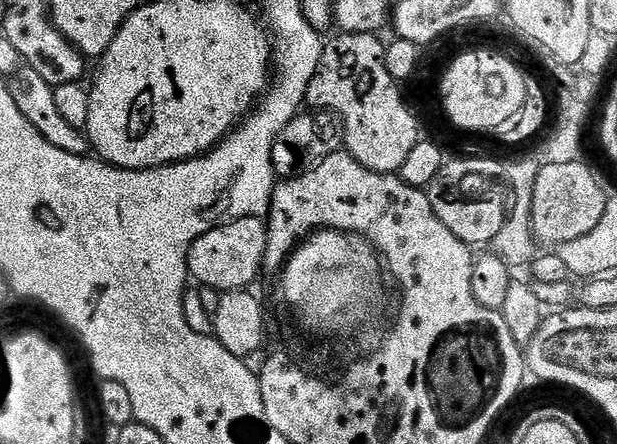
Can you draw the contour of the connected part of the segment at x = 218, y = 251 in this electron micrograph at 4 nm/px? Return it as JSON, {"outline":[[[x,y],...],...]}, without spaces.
{"outline":[[[241,217],[238,221],[229,221],[225,225],[217,225],[211,231],[207,231],[207,235],[203,235],[199,238],[197,242],[193,244],[191,247],[191,251],[189,252],[189,275],[190,278],[195,282],[198,286],[204,287],[206,289],[215,289],[218,293],[235,293],[238,291],[248,290],[249,285],[253,285],[257,281],[257,276],[262,276],[263,266],[265,263],[265,251],[266,251],[266,235],[265,235],[265,224],[260,218],[250,218],[250,217]]]}

